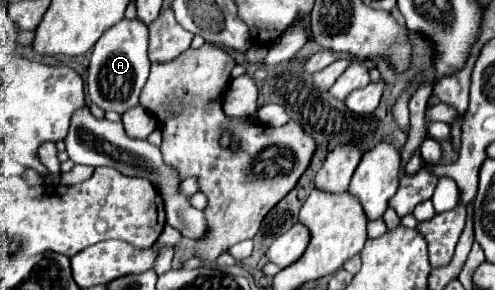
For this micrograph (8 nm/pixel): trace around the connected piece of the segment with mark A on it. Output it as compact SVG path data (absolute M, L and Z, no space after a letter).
M121 19L117 25L109 27L101 35L91 53L87 79L91 101L97 103L101 109L109 109L119 115L137 107L141 89L149 75L149 65L151 61L147 57L147 27L139 23L139 19Z

